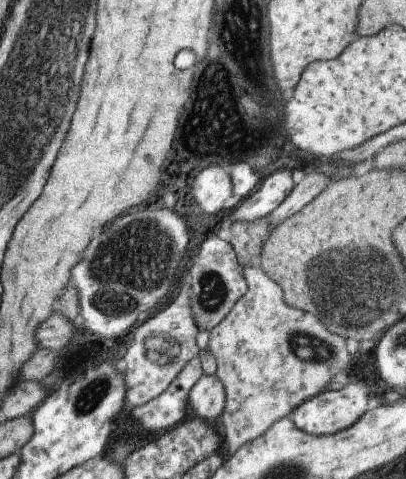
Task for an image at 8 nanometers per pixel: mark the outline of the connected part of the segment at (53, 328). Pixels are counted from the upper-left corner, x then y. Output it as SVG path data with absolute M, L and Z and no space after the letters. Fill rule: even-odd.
M54 313L38 325L38 329L34 331L34 337L36 337L36 345L40 349L58 351L66 345L66 341L72 337L72 333L74 333L72 325L60 313Z

